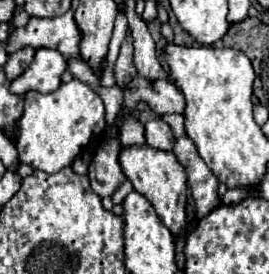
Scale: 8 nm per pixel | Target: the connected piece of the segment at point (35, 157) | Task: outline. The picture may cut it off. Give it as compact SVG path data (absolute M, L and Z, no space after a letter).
M72 80L62 84L56 92L50 94L24 94L24 114L20 118L20 136L16 142L20 162L30 164L34 170L42 170L46 174L56 174L64 166L70 166L76 156L96 138L104 136L106 118L102 98L84 82Z

